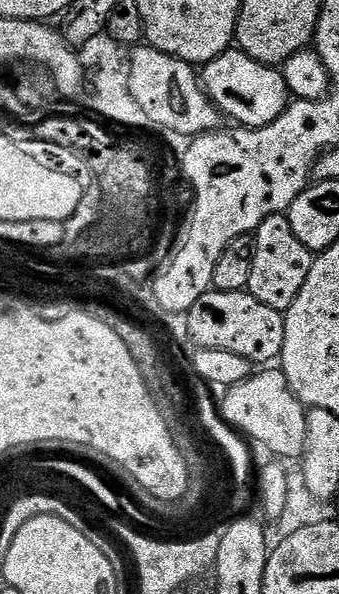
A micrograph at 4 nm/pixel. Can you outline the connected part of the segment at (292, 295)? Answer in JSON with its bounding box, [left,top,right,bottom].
[247,213,314,314]

